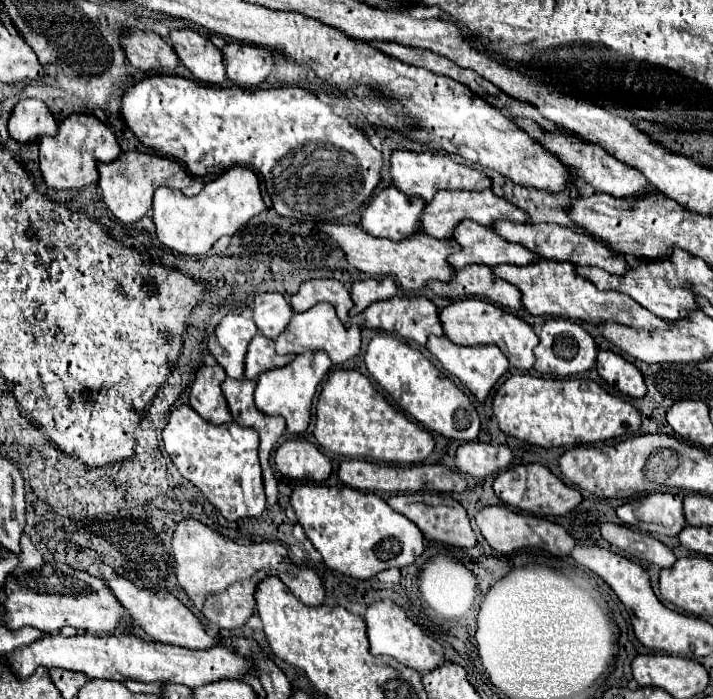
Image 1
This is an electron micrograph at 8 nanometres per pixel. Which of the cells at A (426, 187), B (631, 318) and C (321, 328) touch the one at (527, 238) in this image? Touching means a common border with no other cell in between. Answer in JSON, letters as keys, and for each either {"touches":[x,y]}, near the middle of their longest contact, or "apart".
{"A":"apart","B":{"touches":[557,260]},"C":"apart"}

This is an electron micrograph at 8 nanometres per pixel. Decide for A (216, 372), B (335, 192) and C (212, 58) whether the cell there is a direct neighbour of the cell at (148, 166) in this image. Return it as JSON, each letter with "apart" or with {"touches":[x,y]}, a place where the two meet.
{"A":"apart","B":{"touches":[178,161]},"C":"apart"}

